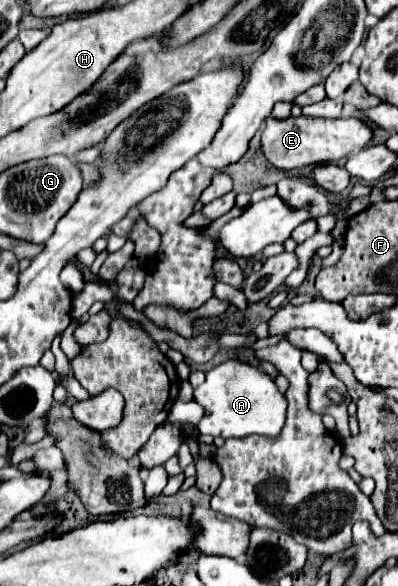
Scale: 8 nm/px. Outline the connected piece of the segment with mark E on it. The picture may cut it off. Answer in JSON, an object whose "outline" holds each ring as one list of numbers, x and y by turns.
{"outline":[[272,116,266,118,266,126,260,138,260,150,266,160,278,170,290,172,304,166,318,166,326,162,338,162,340,158,348,158,352,152,360,152,366,148,372,138,372,130,360,118,312,118,312,116,290,116,286,120,276,120]]}

